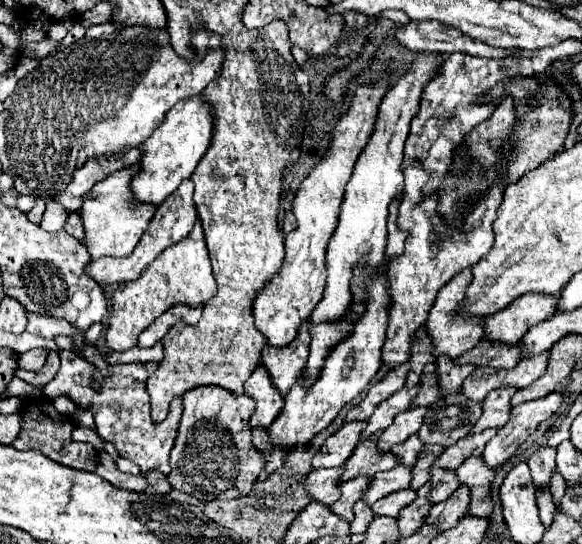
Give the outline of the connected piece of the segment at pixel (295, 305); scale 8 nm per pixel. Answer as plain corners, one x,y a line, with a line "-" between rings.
383,73
375,83
371,85
359,85
349,109
341,115
341,119
333,125
331,129
331,139
325,149
323,159
313,167
309,177
303,179
299,191
295,193
293,199
293,215
297,219
297,229
285,235
285,261
275,275
265,291
257,295
253,301
253,315
255,315
255,325
257,329
269,339
269,345
273,347
285,347
289,345
295,335
297,327
301,321
309,319
311,311
315,305
321,301
323,291
325,291
325,281
327,281
327,269
325,269
325,251
329,239
331,239
336,227
337,217
339,217
339,205
343,201
345,185
353,173
353,167
367,145
373,125
375,125
375,115
377,115
377,105
381,103
383,95
389,89
391,75

